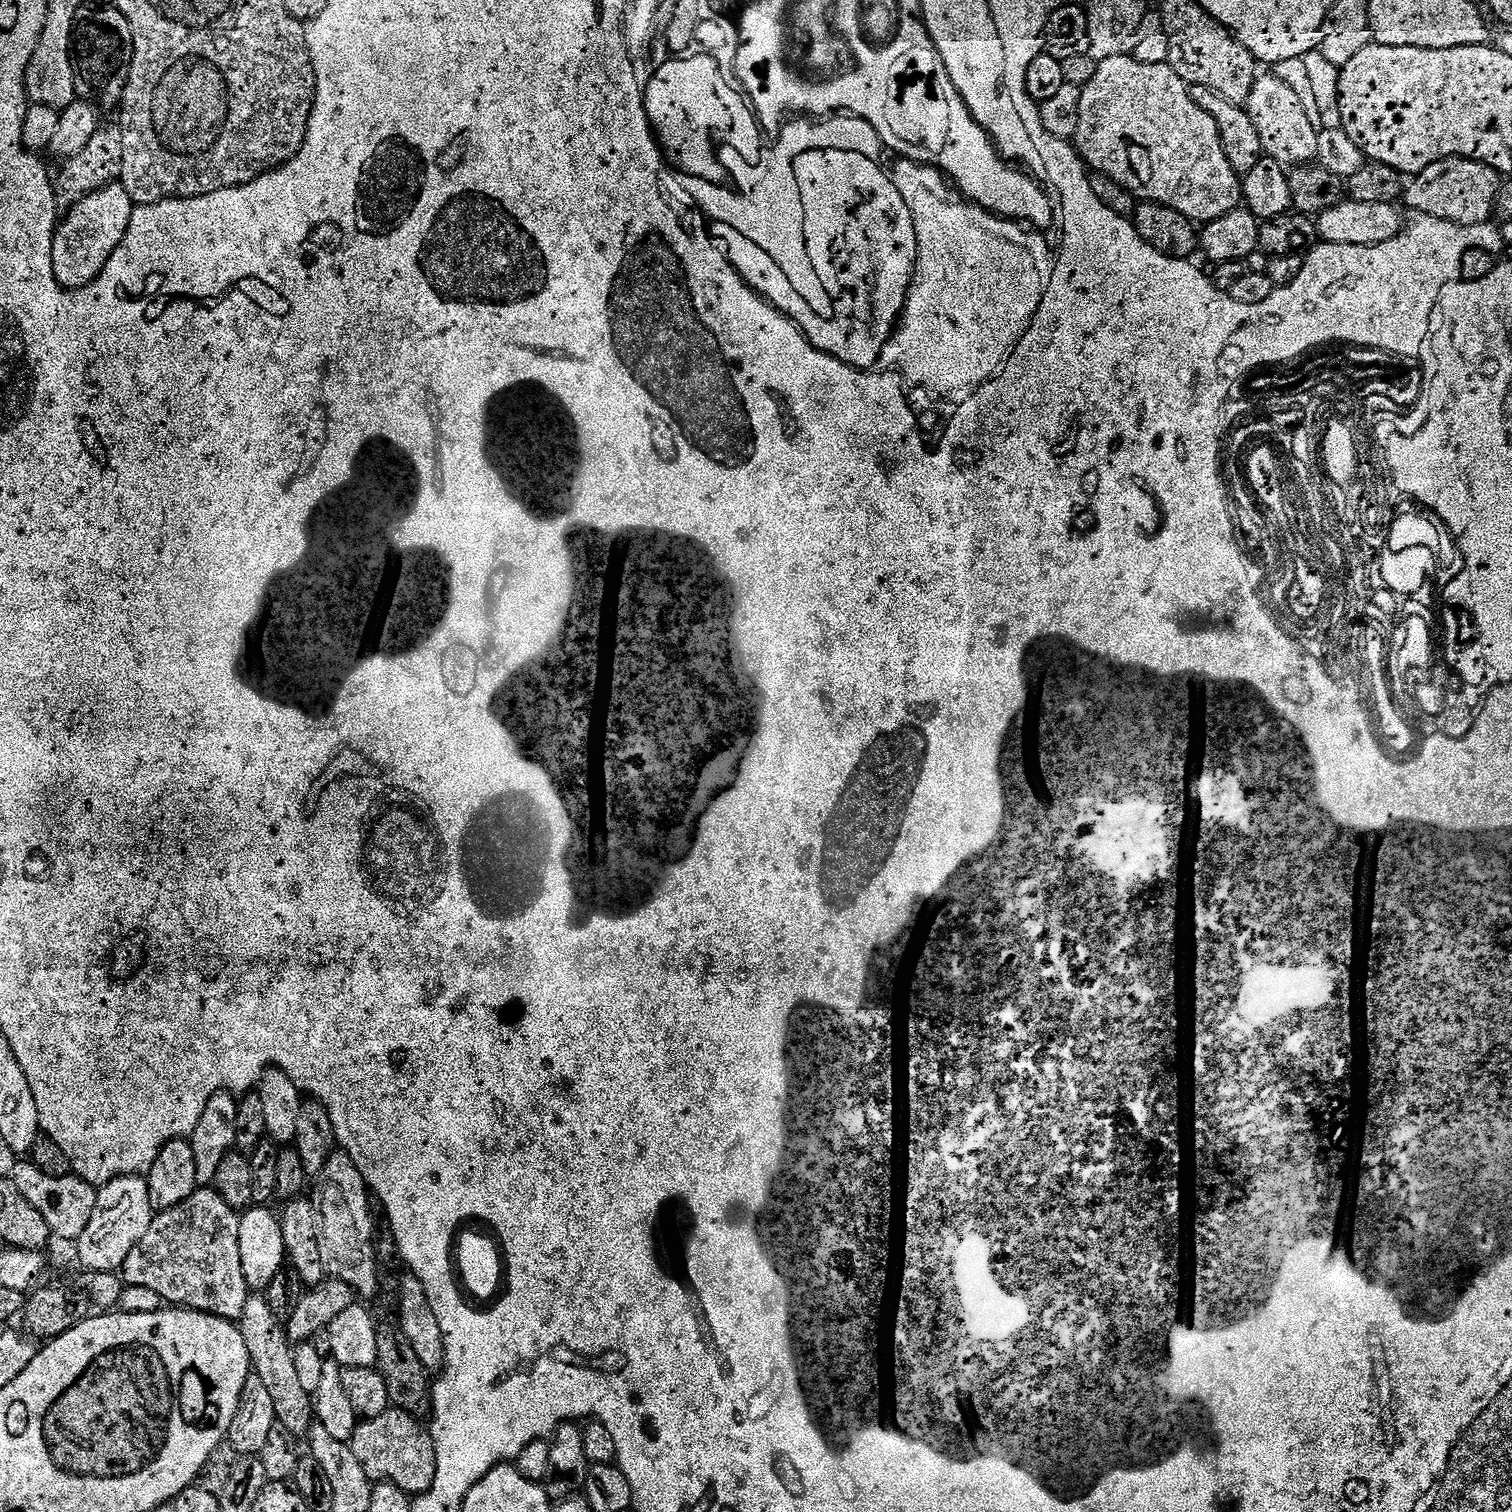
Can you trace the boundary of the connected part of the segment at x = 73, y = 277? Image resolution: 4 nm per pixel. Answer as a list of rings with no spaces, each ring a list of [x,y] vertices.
[[[119,182],[86,194],[73,208],[63,213],[52,233],[52,269],[54,278],[64,288],[81,288],[102,272],[110,254],[118,250],[130,226],[133,202]]]

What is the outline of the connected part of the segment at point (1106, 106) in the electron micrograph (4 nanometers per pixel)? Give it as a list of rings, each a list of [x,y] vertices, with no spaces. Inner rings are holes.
[[[1131,54],[1103,57],[1094,78],[1080,89],[1074,147],[1093,173],[1109,175],[1141,201],[1165,204],[1194,222],[1222,218],[1222,214],[1241,207],[1242,180],[1224,153],[1214,118],[1194,102],[1189,84],[1167,62],[1142,62]]]

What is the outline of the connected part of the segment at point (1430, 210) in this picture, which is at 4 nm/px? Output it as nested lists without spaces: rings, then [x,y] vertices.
[[[1451,156],[1426,166],[1426,170],[1415,173],[1407,181],[1402,200],[1403,203],[1406,202],[1414,208],[1415,213],[1423,216],[1442,218],[1462,226],[1474,226],[1475,224],[1487,224],[1493,219],[1496,201],[1500,199],[1501,187],[1501,173],[1488,164],[1483,164],[1480,160],[1472,160],[1469,156]]]

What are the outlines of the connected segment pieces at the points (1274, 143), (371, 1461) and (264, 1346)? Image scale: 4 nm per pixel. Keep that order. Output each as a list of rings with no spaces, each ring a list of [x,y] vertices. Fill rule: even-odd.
[[[1269,74],[1257,75],[1252,81],[1252,89],[1248,91],[1246,111],[1258,129],[1262,138],[1262,146],[1267,155],[1274,157],[1285,166],[1306,164],[1316,160],[1318,138],[1320,133],[1317,125],[1310,118],[1306,118],[1306,110],[1302,101],[1281,76]]]
[[[395,1406],[388,1407],[376,1418],[361,1419],[357,1423],[350,1443],[354,1458],[362,1462],[362,1470],[366,1470],[371,1480],[394,1482],[413,1498],[430,1488],[436,1473],[436,1447],[431,1431],[420,1424],[423,1423],[412,1413]]]
[[[250,1294],[246,1298],[238,1327],[252,1359],[251,1371],[262,1378],[266,1390],[270,1390],[276,1422],[286,1426],[295,1438],[307,1437],[314,1423],[314,1396],[302,1387],[298,1369],[294,1366],[296,1354],[294,1345],[288,1340],[287,1327],[275,1316],[264,1294]]]

